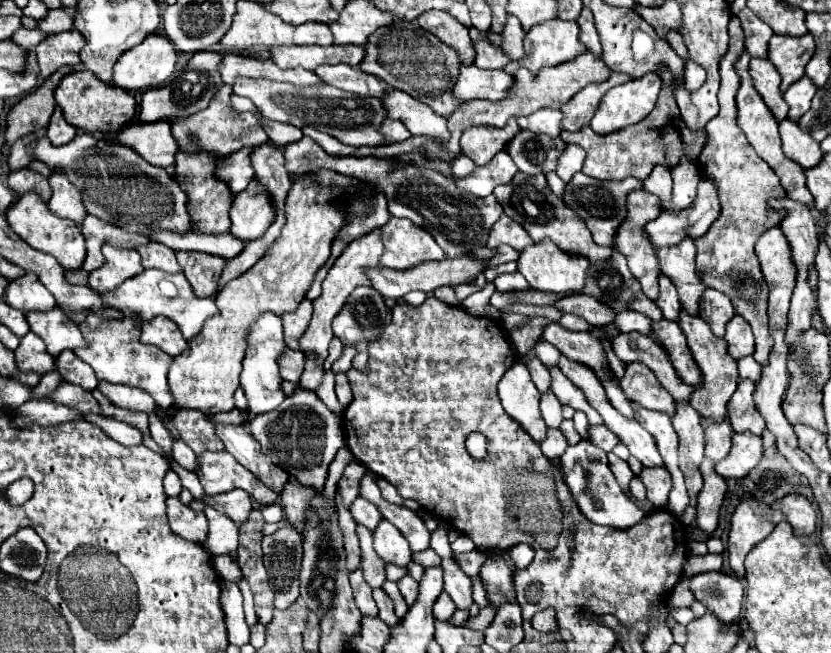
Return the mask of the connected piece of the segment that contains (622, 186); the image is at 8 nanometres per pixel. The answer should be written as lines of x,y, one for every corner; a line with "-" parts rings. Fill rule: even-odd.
576,172
574,178
568,182
568,186
564,188
562,198
566,200
568,206
572,206
576,210
578,218
582,218
586,222
586,226
592,232
594,242
600,246
610,246
614,228
618,228
618,220
622,220
622,216
626,216
626,192
630,192
634,188
642,188
642,182
640,180
604,182
604,180
594,180
582,172

